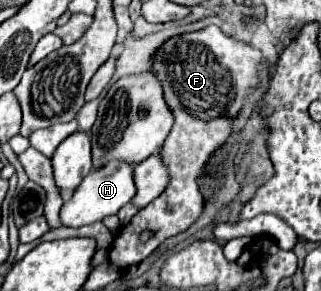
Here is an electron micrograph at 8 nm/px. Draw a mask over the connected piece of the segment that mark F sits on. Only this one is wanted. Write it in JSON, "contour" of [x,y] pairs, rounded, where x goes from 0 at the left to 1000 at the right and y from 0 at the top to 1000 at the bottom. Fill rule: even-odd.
{"contour":[[[679,89],[548,124],[492,172],[474,213],[474,247],[505,282],[511,337],[542,385],[536,454],[505,502],[505,543],[530,584],[530,632],[355,818],[336,866],[349,907],[380,928],[411,907],[436,907],[517,818],[586,790],[623,749],[636,729],[623,605],[636,598],[667,522],[692,509],[723,460],[723,399],[754,378],[773,302],[804,302],[810,254],[835,234],[841,213],[822,206],[810,172],[704,124]],[[449,790],[480,790],[480,811],[455,832],[436,832],[436,804]]]}

